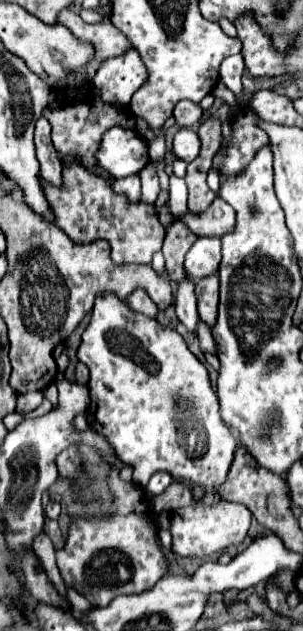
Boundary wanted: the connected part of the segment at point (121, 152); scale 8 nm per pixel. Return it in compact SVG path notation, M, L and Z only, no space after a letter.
M114 127L106 131L106 137L102 137L96 159L104 171L116 179L122 179L136 175L142 167L146 167L148 145L136 131Z

